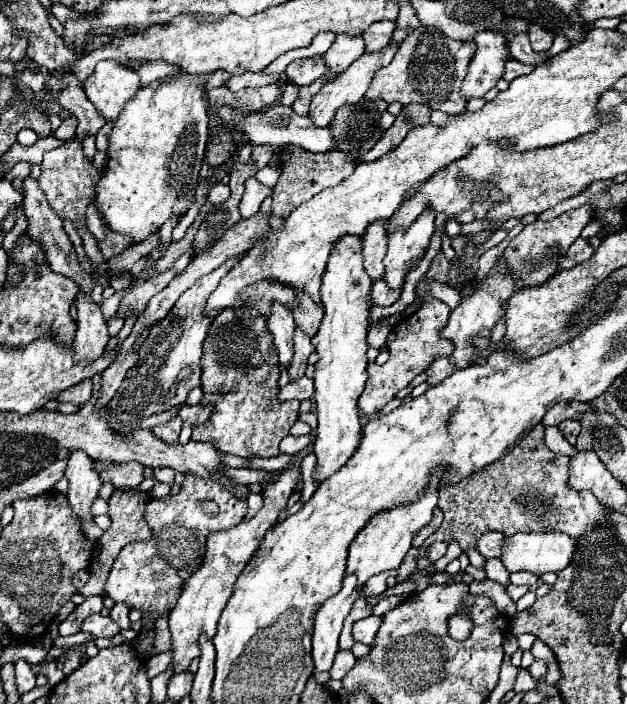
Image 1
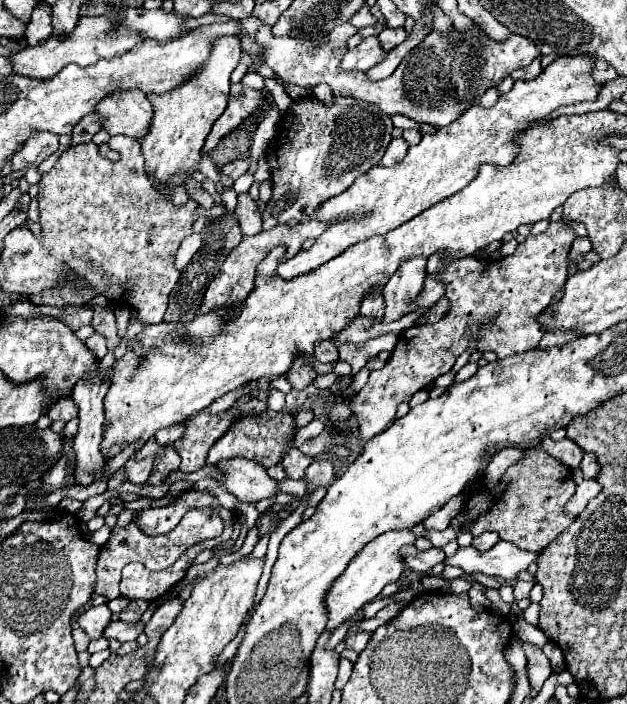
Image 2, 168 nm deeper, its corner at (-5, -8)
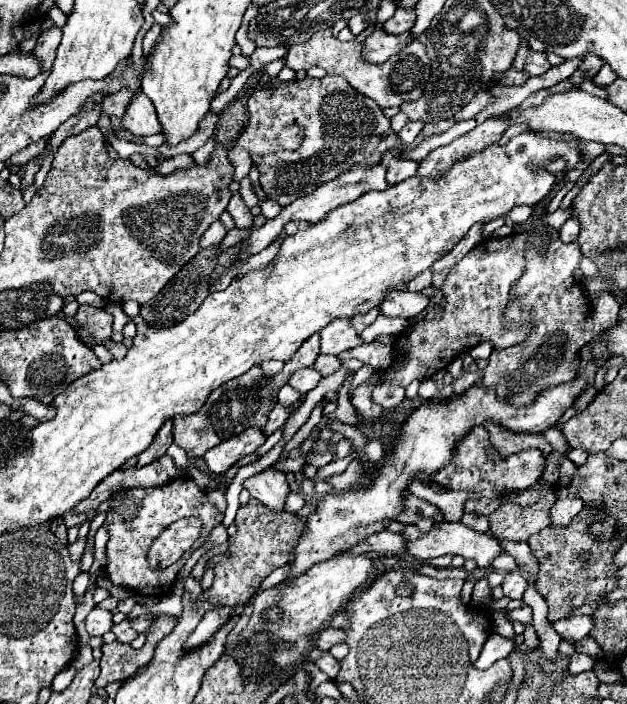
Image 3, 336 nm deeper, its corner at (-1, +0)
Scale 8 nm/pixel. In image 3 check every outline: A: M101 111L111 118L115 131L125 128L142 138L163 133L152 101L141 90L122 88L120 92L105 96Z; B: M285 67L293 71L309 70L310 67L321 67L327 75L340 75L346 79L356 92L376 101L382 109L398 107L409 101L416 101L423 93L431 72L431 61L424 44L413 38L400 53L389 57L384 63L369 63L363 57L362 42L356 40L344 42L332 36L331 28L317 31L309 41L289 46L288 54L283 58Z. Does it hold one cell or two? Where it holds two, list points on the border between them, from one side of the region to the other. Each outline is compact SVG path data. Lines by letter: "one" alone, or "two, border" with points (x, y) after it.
A: two, border (137, 90), (123, 112), (122, 117), (118, 118), (114, 115), (111, 118)
B: one

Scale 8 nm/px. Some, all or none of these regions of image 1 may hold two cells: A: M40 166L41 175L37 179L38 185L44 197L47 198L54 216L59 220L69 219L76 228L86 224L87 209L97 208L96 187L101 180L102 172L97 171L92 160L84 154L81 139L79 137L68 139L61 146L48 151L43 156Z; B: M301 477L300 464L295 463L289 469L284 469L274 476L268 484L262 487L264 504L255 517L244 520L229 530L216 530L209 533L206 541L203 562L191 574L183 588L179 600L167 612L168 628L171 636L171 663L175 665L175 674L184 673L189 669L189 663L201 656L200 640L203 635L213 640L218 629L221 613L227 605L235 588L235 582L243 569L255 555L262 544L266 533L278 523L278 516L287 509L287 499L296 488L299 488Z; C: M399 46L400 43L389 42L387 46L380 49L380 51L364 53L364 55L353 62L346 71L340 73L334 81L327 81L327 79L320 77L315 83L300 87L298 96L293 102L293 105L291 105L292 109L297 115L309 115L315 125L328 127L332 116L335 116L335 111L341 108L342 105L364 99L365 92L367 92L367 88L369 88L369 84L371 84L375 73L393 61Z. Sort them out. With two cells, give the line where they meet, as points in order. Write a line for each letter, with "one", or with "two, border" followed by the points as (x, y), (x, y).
A: one
B: one
C: two, border (327, 81), (311, 98), (308, 108), (309, 114)

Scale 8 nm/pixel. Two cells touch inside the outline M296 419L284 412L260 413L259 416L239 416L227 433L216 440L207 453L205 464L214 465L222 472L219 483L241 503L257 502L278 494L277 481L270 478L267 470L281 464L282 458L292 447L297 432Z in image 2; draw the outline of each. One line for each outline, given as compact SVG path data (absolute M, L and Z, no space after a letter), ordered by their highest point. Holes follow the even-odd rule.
M266 410L259 416L239 416L231 424L231 428L227 429L227 433L216 440L215 445L207 453L205 464L216 466L219 461L238 457L256 461L256 464L268 470L270 467L281 464L282 458L292 447L297 429L295 416L284 412Z
M235 457L219 461L216 467L222 472L220 485L241 503L269 499L279 492L277 481L256 461Z

